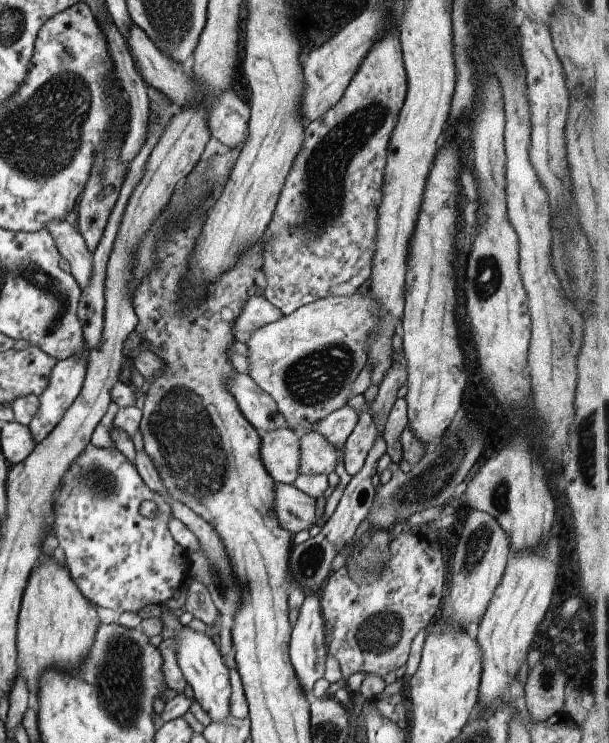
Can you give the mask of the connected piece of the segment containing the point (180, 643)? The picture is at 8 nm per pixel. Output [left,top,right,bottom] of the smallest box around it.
[173,628,231,721]

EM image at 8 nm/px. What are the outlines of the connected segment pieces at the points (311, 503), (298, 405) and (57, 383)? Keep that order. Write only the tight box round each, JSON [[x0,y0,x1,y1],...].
[[273,483,319,536],[245,296,379,438],[28,355,86,445]]

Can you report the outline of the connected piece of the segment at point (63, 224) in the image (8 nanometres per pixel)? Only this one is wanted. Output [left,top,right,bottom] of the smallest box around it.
[44,221,93,289]

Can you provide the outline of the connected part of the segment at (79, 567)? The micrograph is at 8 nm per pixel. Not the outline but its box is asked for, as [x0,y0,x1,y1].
[51,445,188,615]

